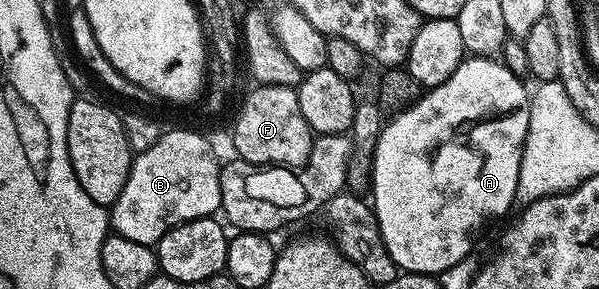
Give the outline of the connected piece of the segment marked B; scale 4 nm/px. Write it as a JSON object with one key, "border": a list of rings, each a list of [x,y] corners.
{"border":[[[170,130],[167,134],[166,131],[159,133],[158,139],[146,151],[133,155],[124,192],[120,192],[114,205],[109,207],[108,217],[113,233],[136,240],[136,244],[157,247],[167,230],[176,228],[181,222],[217,215],[221,209],[220,162],[210,148],[207,135],[194,130]]]}

